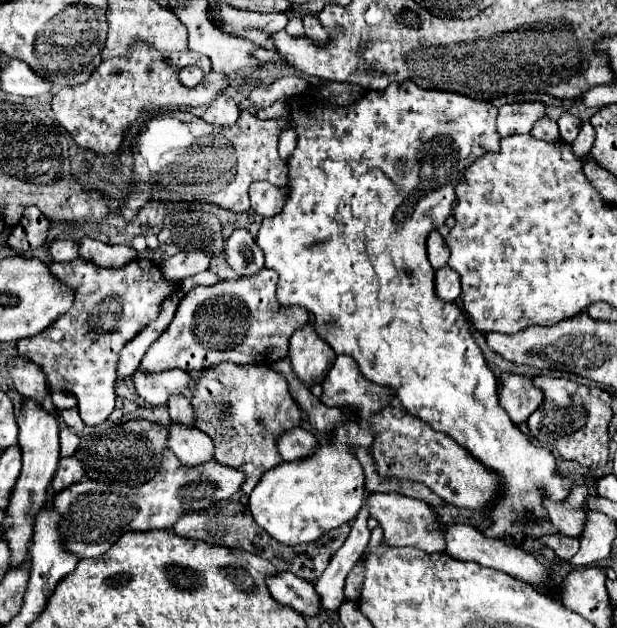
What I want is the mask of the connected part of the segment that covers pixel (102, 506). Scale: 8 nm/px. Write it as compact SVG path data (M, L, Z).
M163 450L161 466L155 478L141 486L121 486L107 484L99 480L83 480L61 490L55 496L55 508L61 512L61 534L63 544L79 558L97 558L105 554L111 544L121 536L121 530L153 530L153 528L173 528L181 518L181 512L209 508L223 502L241 490L245 474L241 470L221 466L217 460L201 464L197 468L183 466L173 452Z

